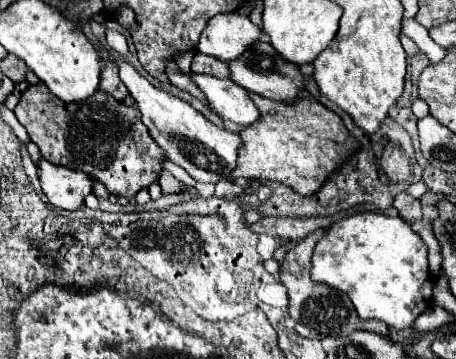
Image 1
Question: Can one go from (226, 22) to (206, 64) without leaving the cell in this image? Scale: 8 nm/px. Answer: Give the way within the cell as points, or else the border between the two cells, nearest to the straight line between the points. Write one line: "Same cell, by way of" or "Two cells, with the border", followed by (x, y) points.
Two cells, with the border (198, 52), (205, 55), (212, 55), (213, 57), (217, 57), (217, 59), (222, 59), (223, 61), (228, 62)

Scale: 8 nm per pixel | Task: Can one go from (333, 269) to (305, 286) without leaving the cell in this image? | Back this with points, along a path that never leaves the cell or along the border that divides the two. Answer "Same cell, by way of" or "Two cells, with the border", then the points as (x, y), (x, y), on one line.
Two cells, with the border (326, 230), (323, 238), (315, 245), (315, 251), (312, 252), (311, 277), (317, 283), (324, 283), (337, 291), (346, 293), (353, 302), (360, 317)

